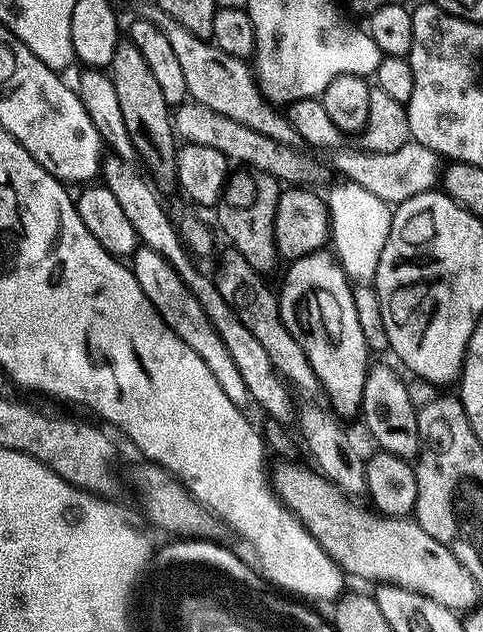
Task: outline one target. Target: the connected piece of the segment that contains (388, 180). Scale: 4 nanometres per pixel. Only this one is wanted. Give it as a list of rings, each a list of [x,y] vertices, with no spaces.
[[[414,140],[406,142],[396,152],[389,153],[369,153],[361,148],[347,149],[340,148],[330,153],[330,167],[333,170],[335,168],[346,181],[357,183],[390,206],[399,205],[415,195],[428,192],[441,176],[440,155]]]

